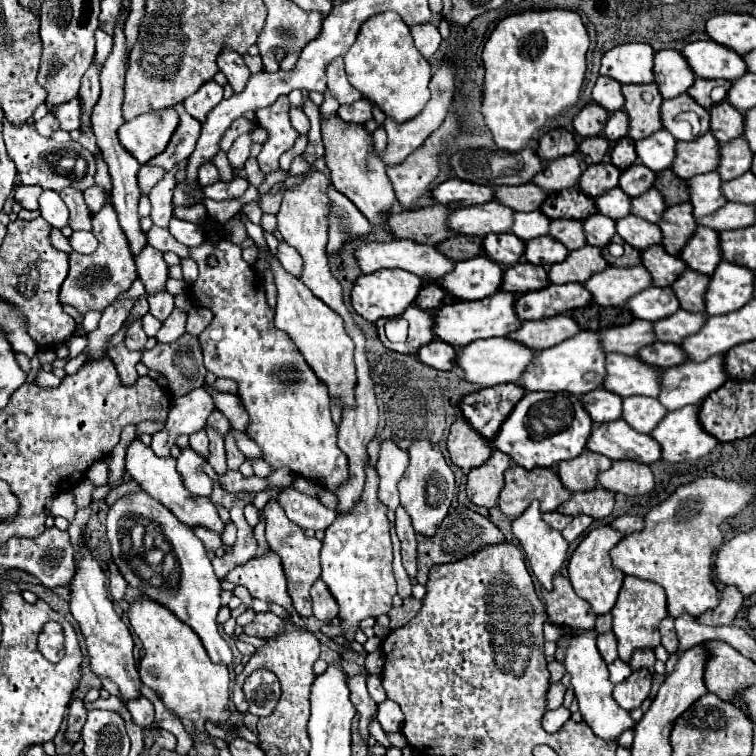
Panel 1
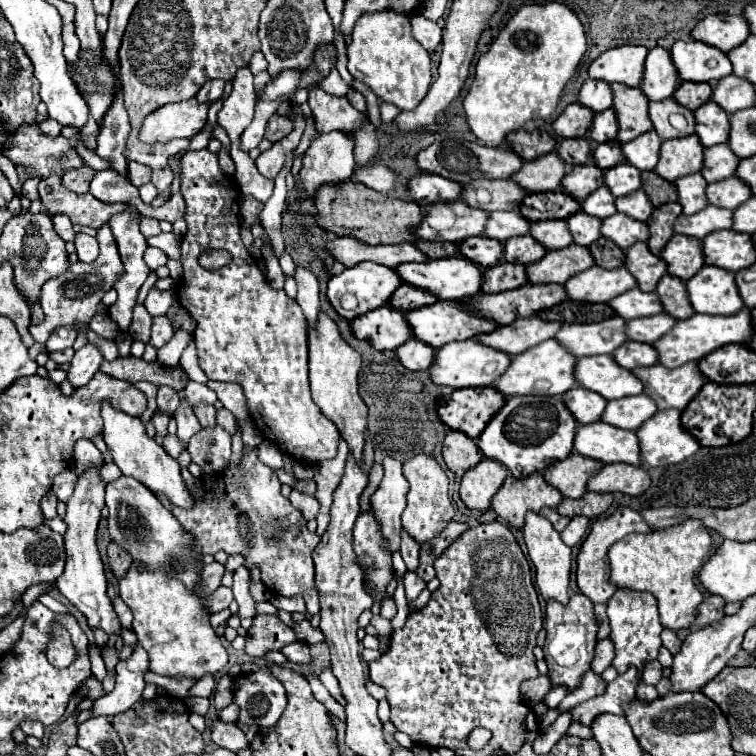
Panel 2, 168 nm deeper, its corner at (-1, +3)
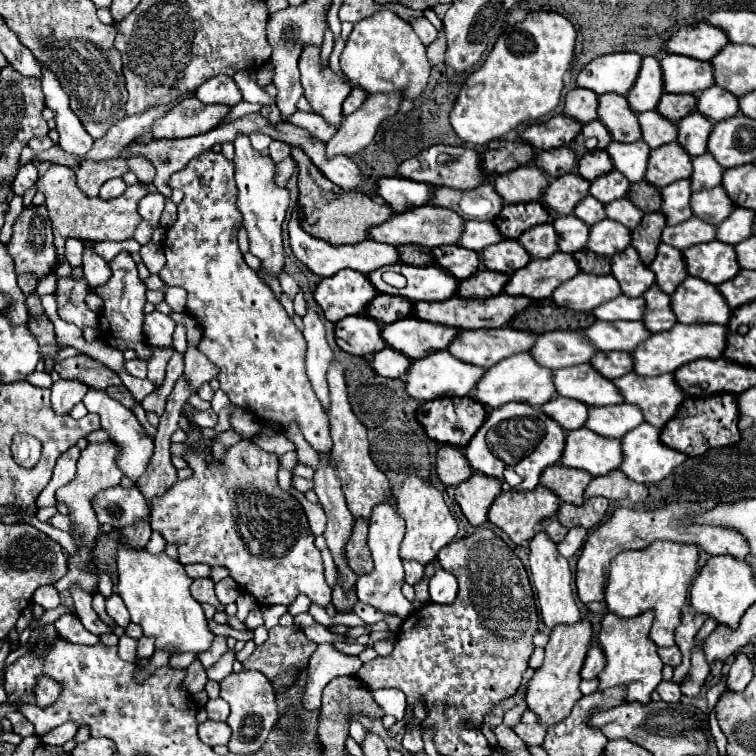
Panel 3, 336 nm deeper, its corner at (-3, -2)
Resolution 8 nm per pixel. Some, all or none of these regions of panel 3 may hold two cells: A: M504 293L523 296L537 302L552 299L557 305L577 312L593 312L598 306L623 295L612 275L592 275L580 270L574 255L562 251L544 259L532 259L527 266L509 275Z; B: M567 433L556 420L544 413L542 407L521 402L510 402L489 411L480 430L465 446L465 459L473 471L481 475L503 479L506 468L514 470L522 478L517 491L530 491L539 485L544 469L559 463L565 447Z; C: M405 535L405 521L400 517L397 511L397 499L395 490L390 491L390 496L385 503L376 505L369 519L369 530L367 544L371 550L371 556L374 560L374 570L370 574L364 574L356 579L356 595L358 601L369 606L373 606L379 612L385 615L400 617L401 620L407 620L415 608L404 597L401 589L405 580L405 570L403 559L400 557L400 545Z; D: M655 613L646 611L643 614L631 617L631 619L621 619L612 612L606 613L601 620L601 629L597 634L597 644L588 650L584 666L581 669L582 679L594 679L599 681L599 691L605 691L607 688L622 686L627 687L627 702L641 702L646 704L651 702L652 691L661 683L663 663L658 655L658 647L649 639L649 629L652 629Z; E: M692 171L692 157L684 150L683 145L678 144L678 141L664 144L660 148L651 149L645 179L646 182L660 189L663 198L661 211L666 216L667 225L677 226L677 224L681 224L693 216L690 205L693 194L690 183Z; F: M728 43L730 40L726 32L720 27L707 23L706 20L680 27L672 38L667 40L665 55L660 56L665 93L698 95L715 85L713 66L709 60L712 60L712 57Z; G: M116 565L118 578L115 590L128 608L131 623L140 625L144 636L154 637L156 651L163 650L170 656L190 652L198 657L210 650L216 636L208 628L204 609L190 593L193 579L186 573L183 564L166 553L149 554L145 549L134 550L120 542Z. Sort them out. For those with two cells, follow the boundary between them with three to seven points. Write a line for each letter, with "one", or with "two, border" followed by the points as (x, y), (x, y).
A: two, border (580, 272), (564, 281), (551, 294), (551, 298)
B: one
C: one
D: two, border (597, 644), (600, 646), (606, 660), (597, 677)
E: two, border (689, 179), (677, 179), (660, 189)
F: two, border (665, 53), (680, 53), (708, 61)
G: one

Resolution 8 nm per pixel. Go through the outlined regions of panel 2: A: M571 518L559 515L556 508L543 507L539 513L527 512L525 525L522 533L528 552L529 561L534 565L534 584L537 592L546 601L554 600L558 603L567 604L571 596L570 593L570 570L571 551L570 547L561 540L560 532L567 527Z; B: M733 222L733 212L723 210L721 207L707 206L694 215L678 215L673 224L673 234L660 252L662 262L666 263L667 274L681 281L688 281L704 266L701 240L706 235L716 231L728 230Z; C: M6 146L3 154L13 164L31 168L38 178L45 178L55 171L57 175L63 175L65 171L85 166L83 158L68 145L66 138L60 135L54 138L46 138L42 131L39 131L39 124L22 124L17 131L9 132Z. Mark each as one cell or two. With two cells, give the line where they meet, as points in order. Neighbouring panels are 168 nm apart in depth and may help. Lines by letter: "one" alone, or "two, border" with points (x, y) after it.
A: two, border (538, 514), (541, 514), (559, 533)
B: two, border (673, 234), (685, 234), (700, 240)
C: one

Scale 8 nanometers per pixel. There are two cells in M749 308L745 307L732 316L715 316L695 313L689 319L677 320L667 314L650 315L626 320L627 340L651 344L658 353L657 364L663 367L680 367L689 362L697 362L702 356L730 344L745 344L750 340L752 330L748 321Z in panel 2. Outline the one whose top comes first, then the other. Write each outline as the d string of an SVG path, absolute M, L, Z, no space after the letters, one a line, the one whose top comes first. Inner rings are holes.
M745 307L732 316L715 316L695 313L689 319L677 320L673 327L662 338L657 339L651 346L658 353L657 364L663 367L680 367L689 362L697 362L702 356L730 344L745 344L750 340L752 330L748 321L749 308Z
M663 313L626 320L625 335L630 341L653 344L670 331L676 321L677 319Z

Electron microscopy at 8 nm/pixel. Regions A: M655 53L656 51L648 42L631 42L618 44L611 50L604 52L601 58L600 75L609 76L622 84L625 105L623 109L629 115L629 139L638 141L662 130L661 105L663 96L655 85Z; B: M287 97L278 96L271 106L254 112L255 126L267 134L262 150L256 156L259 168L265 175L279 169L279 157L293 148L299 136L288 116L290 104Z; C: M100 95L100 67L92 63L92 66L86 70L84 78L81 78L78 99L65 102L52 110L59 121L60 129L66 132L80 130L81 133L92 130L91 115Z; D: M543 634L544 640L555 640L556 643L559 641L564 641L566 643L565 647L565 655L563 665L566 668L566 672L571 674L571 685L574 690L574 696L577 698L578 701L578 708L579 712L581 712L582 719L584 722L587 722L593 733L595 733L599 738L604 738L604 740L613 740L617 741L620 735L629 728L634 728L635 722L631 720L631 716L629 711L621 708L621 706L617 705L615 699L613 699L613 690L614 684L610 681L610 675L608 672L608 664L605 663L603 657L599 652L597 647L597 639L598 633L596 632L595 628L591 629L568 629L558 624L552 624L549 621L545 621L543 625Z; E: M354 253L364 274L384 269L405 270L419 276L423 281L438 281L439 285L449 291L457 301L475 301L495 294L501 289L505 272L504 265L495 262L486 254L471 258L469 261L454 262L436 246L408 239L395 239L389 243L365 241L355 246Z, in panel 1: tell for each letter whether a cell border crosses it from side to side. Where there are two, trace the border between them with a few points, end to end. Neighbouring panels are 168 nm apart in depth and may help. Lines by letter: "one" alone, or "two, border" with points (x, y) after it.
A: two, border (653, 83), (625, 83), (622, 85)
B: one
C: two, border (78, 99), (80, 114), (80, 129)
D: one
E: two, border (456, 262), (452, 271), (439, 281)

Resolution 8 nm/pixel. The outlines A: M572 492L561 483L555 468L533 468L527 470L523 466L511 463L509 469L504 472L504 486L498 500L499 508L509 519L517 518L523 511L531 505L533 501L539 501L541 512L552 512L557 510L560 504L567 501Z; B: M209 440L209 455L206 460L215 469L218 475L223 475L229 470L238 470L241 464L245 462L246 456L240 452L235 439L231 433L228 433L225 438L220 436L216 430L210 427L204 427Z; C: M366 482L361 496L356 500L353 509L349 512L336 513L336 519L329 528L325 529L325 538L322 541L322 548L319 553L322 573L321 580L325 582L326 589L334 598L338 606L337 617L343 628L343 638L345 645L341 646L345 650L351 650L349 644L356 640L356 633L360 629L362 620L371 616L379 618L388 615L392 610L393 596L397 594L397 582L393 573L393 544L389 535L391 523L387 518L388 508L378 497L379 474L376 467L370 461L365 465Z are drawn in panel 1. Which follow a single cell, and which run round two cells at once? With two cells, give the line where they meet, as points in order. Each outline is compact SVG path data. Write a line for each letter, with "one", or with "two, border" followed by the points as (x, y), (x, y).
A: one
B: two, border (224, 438), (223, 444), (228, 467)
C: one

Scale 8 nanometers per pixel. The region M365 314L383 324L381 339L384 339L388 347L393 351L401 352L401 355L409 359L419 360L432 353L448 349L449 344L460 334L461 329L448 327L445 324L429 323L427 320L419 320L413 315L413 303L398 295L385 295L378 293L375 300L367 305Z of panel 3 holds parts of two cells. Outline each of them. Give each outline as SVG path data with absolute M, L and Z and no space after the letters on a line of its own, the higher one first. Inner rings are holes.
M378 293L375 300L367 305L365 314L379 324L392 324L403 317L412 316L413 303L403 296Z
M412 315L383 325L381 339L393 351L401 352L401 355L408 356L409 359L419 360L434 352L448 349L460 332L461 329L429 323Z

